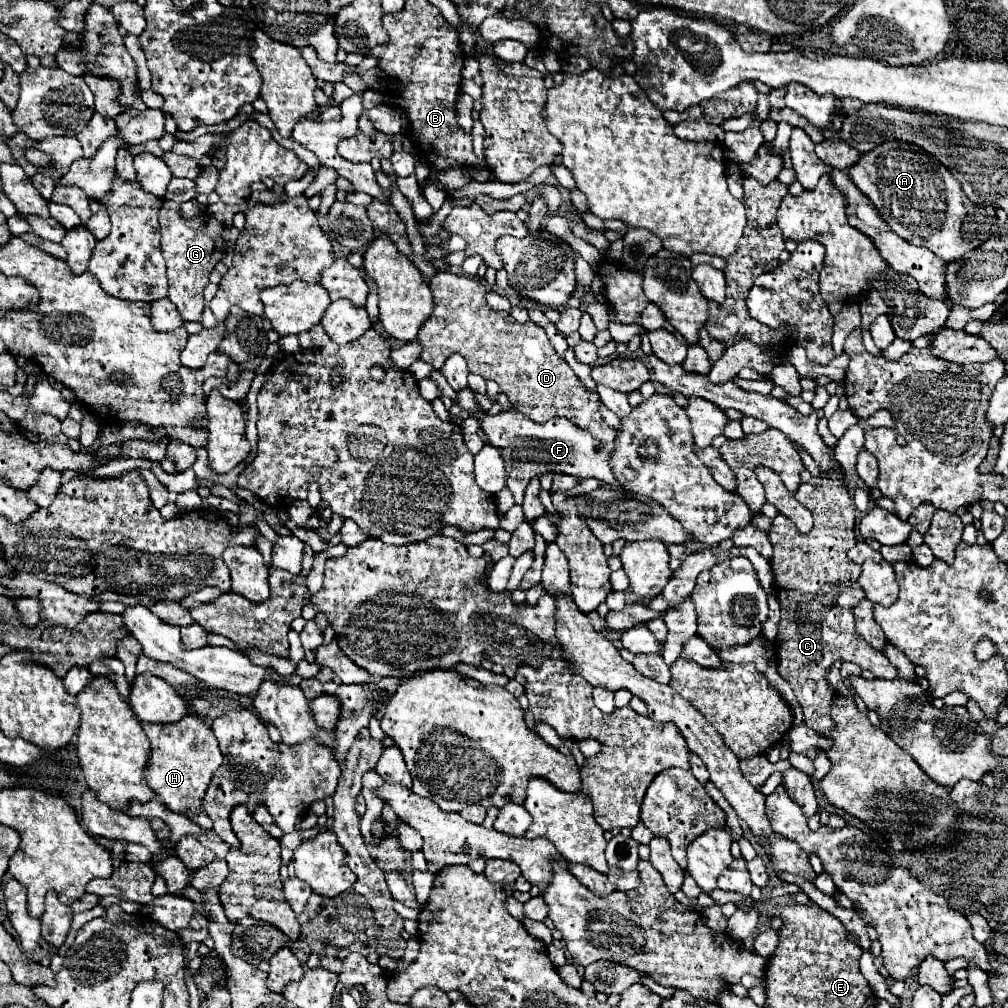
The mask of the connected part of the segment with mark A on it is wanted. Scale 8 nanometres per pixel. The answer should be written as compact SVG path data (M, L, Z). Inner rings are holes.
M890 140L874 150L860 156L860 160L846 170L850 180L860 188L862 194L866 194L872 204L878 208L882 218L888 222L888 226L902 238L906 238L914 246L924 246L932 250L936 256L940 256L944 262L952 262L954 258L962 258L972 248L978 248L982 242L986 242L992 236L998 236L1004 240L1004 228L998 224L996 208L994 206L978 206L970 198L966 198L960 182L952 176L952 172L940 164L932 154L924 152L922 148Z

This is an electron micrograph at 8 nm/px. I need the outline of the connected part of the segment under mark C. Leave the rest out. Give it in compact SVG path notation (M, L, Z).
M812 478L798 486L796 500L812 512L814 528L808 534L802 534L790 518L776 516L772 520L772 530L768 532L774 548L770 564L782 608L774 648L778 650L778 668L782 670L782 676L790 682L794 694L802 702L806 726L814 732L830 734L836 728L836 722L830 720L832 694L824 692L826 674L836 660L856 662L862 670L870 670L876 678L886 680L894 680L898 670L890 666L884 652L870 648L870 644L866 644L854 630L852 608L864 600L864 592L858 586L860 566L848 558L848 550L856 546L856 508L850 490L838 480Z

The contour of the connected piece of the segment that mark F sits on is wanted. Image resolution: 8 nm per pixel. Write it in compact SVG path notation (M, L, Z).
M470 386L458 392L458 406L468 412L468 416L474 416L480 420L480 426L486 434L488 444L500 450L504 462L506 462L506 472L508 478L514 478L518 482L506 482L510 492L514 494L514 502L522 504L524 490L530 482L530 478L544 474L544 472L562 472L562 474L572 474L580 480L584 478L598 478L604 484L618 484L612 476L612 470L608 466L608 454L614 448L612 444L602 444L596 442L592 434L576 426L574 422L566 418L554 418L544 424L534 424L528 420L524 414L520 414L516 408L498 412L498 414L488 414L480 402L476 400L478 392L474 392Z

